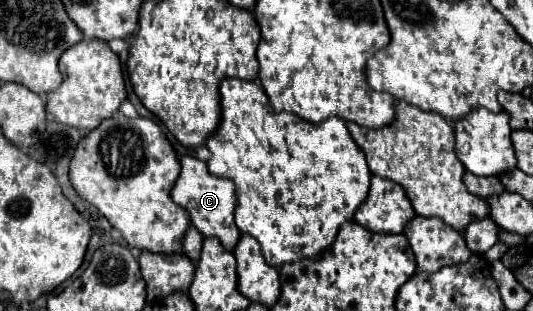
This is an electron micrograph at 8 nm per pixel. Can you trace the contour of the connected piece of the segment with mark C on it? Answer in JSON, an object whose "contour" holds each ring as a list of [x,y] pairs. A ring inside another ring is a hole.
{"contour":[[[185,155],[181,157],[181,173],[175,181],[175,189],[171,191],[171,199],[189,213],[193,227],[197,227],[203,237],[219,237],[225,249],[231,249],[231,251],[235,249],[235,245],[239,243],[241,231],[235,225],[237,197],[235,197],[235,185],[229,179],[219,179],[211,175],[207,169],[207,163],[199,161],[197,157]]]}

